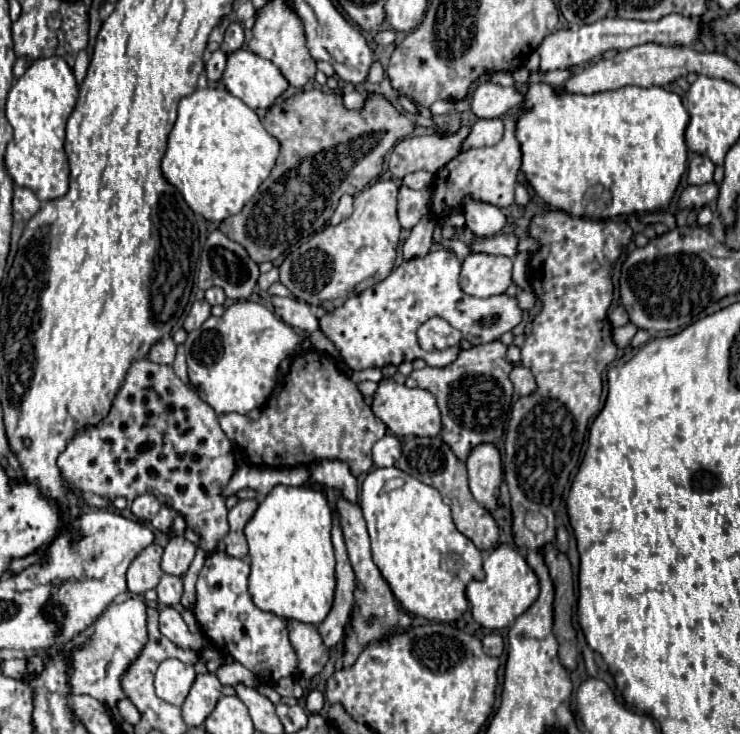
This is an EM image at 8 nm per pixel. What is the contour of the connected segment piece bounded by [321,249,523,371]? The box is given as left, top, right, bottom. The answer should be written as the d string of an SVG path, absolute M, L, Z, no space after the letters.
M447 249L429 251L425 257L403 261L389 273L389 277L373 287L367 287L359 295L353 295L341 307L321 317L321 331L337 347L343 363L351 371L363 371L371 367L415 361L421 355L415 333L419 325L435 315L459 329L473 345L497 341L523 319L515 297L495 295L477 299L463 293L457 283L459 271L461 263L457 255Z

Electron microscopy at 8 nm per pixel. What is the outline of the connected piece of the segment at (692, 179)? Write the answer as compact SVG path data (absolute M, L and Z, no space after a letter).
M695 155L689 161L689 171L687 171L687 181L689 185L705 185L713 181L713 171L715 165L711 159L707 159L705 155Z

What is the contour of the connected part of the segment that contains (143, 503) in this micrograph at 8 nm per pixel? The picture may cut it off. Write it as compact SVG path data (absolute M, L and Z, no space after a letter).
M145 493L145 495L139 495L139 497L133 499L131 511L133 511L133 515L135 515L137 519L141 519L141 521L151 521L151 519L157 515L159 505L161 505L161 503L157 501L155 495Z

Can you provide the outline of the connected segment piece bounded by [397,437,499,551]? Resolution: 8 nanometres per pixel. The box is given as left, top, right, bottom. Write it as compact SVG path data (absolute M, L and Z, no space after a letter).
M405 437L403 455L397 461L397 467L401 471L407 471L411 477L423 481L425 485L435 487L443 495L443 499L449 503L453 511L453 521L457 529L467 539L471 539L479 551L493 551L499 545L499 527L493 515L485 507L481 507L471 495L467 485L465 463L455 457L455 453L447 447L447 443L443 443L439 437Z

